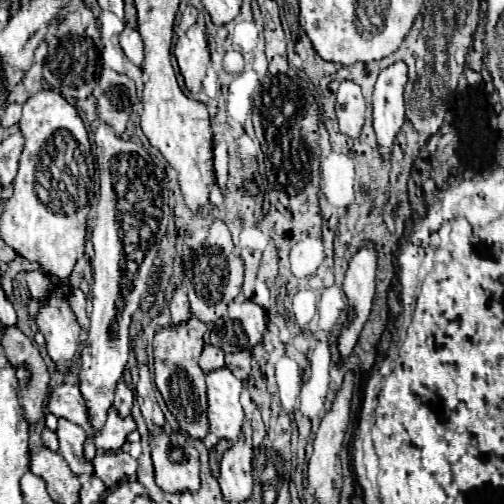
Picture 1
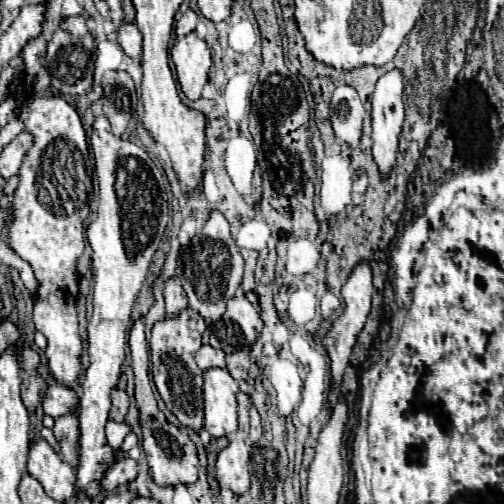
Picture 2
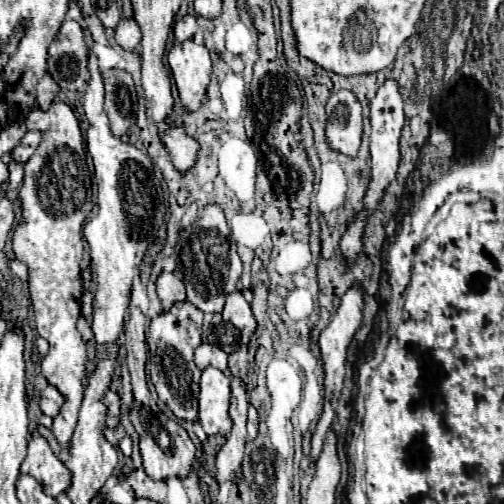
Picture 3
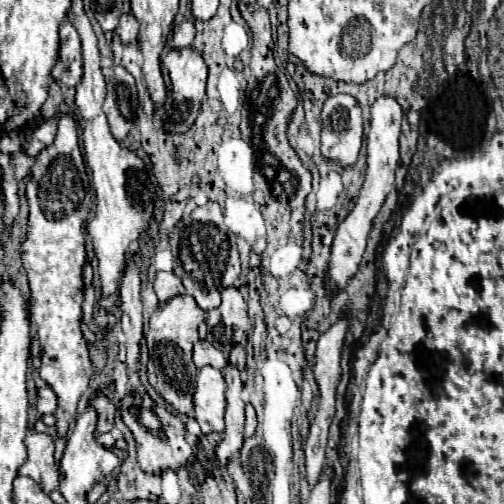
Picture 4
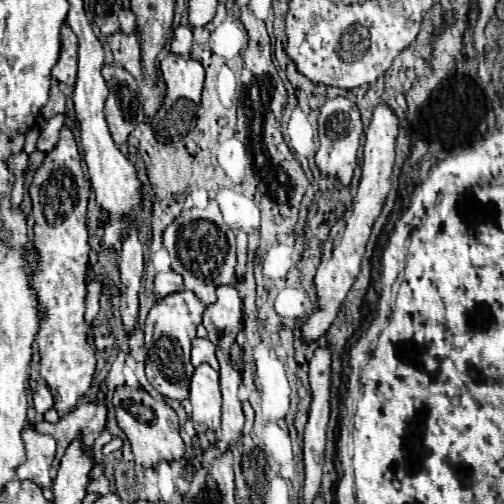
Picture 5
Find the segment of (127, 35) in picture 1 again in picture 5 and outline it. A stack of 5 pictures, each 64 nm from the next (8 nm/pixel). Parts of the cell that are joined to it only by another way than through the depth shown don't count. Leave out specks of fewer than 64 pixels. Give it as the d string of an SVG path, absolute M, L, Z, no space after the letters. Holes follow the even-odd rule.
M130 10L120 12L120 32L124 32L124 34L136 32L136 16Z

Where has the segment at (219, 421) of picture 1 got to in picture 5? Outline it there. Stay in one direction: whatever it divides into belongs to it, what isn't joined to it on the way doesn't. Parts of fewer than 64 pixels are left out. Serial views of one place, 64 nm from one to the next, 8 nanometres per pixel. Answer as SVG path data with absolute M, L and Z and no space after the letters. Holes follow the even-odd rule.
M202 364L196 368L190 382L190 404L192 404L192 422L198 432L218 430L220 428L220 378L214 368Z

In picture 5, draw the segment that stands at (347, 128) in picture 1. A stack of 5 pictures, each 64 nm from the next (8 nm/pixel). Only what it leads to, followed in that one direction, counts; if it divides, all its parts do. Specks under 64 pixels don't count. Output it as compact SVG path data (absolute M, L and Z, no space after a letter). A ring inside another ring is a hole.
M336 96L336 98L326 100L324 106L320 108L318 132L320 132L320 146L316 152L316 164L320 172L328 176L338 176L338 180L344 186L350 184L352 172L356 168L356 150L362 136L362 120L360 120L358 106L346 96Z

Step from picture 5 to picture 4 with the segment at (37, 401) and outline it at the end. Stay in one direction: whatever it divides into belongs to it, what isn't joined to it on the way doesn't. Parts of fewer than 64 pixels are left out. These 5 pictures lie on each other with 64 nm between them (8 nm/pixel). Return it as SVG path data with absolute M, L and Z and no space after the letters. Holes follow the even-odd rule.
M44 386L42 390L38 390L38 402L36 408L40 414L54 414L58 408L58 398L54 394L54 390L50 386Z

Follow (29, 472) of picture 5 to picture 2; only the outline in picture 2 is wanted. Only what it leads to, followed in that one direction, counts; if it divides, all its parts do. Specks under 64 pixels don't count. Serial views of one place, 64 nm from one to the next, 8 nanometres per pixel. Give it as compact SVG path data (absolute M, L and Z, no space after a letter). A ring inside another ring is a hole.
M46 440L30 446L28 472L44 486L44 492L56 502L68 502L76 496L76 472L66 464Z

